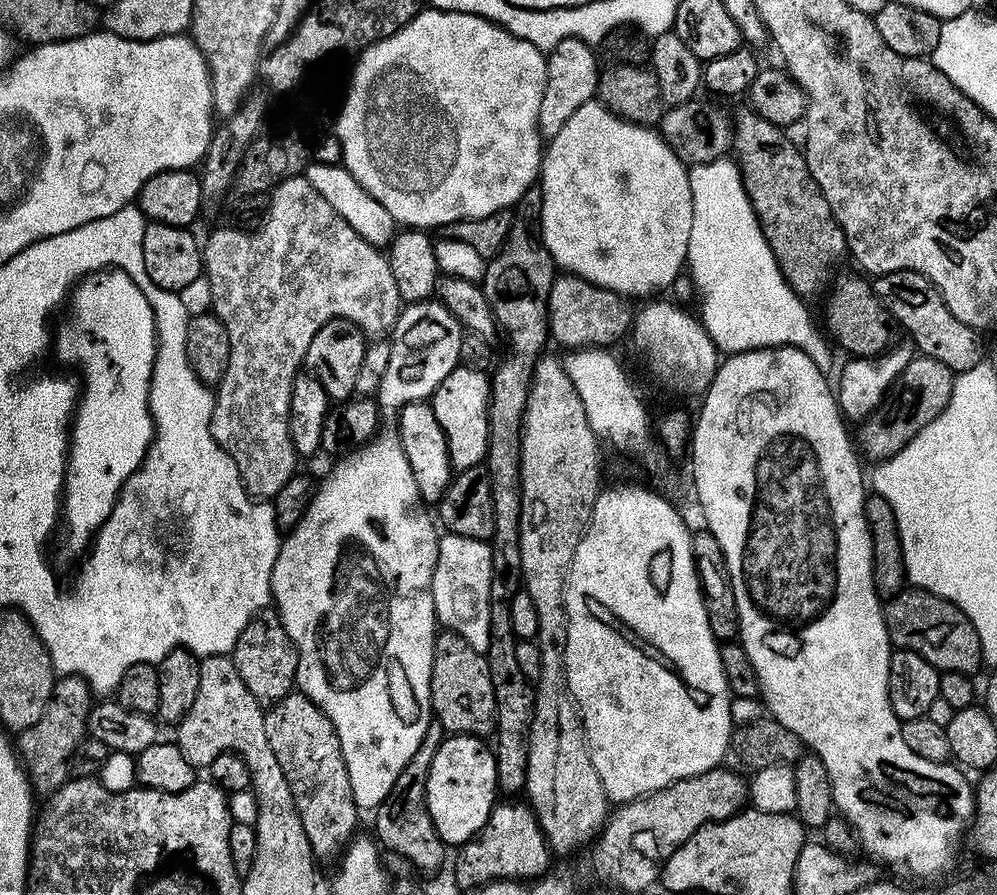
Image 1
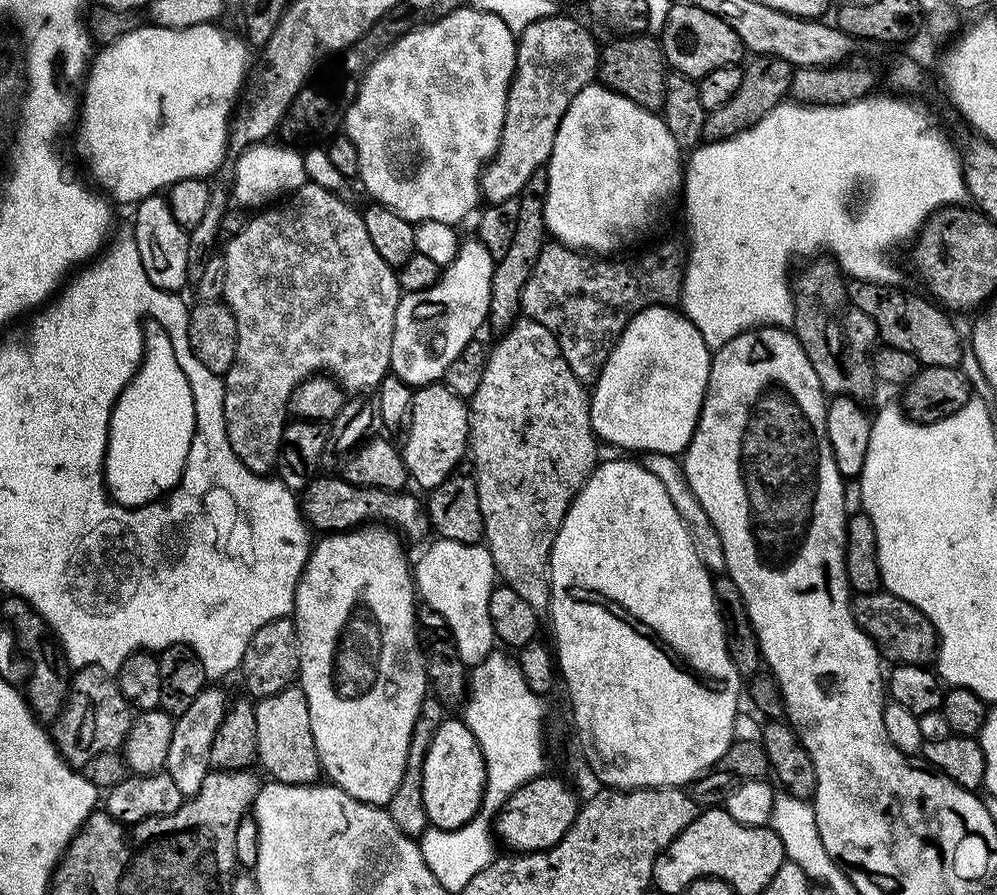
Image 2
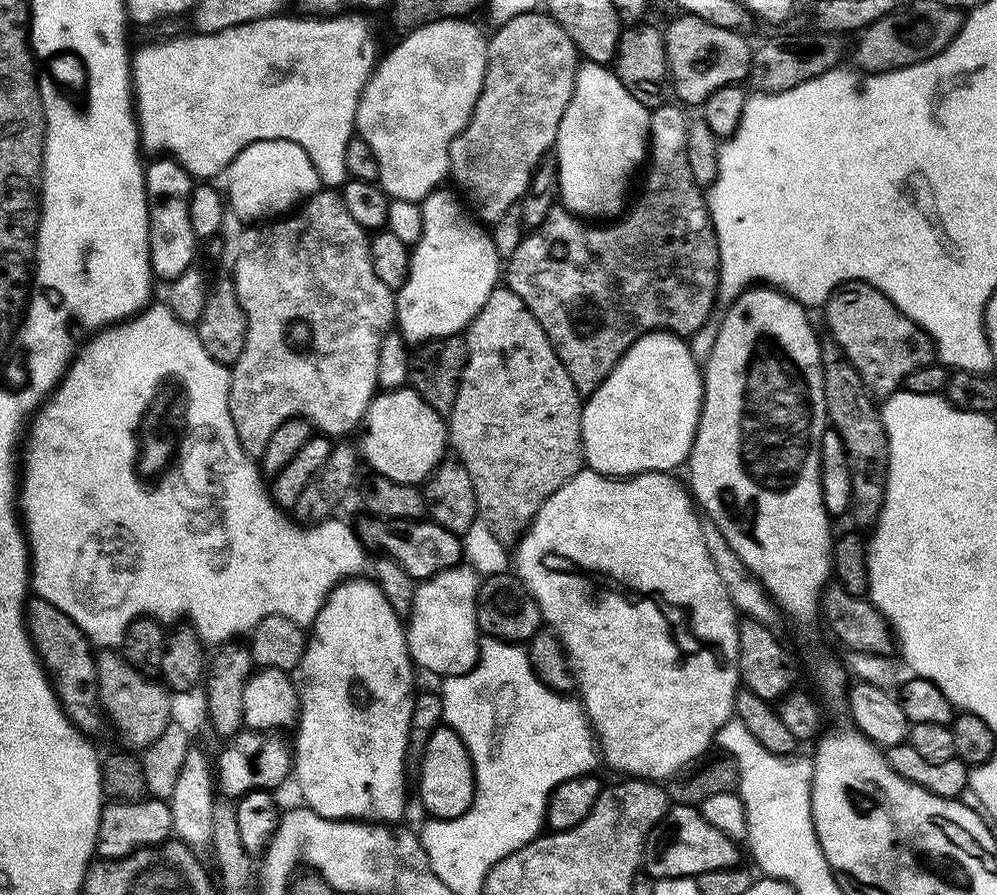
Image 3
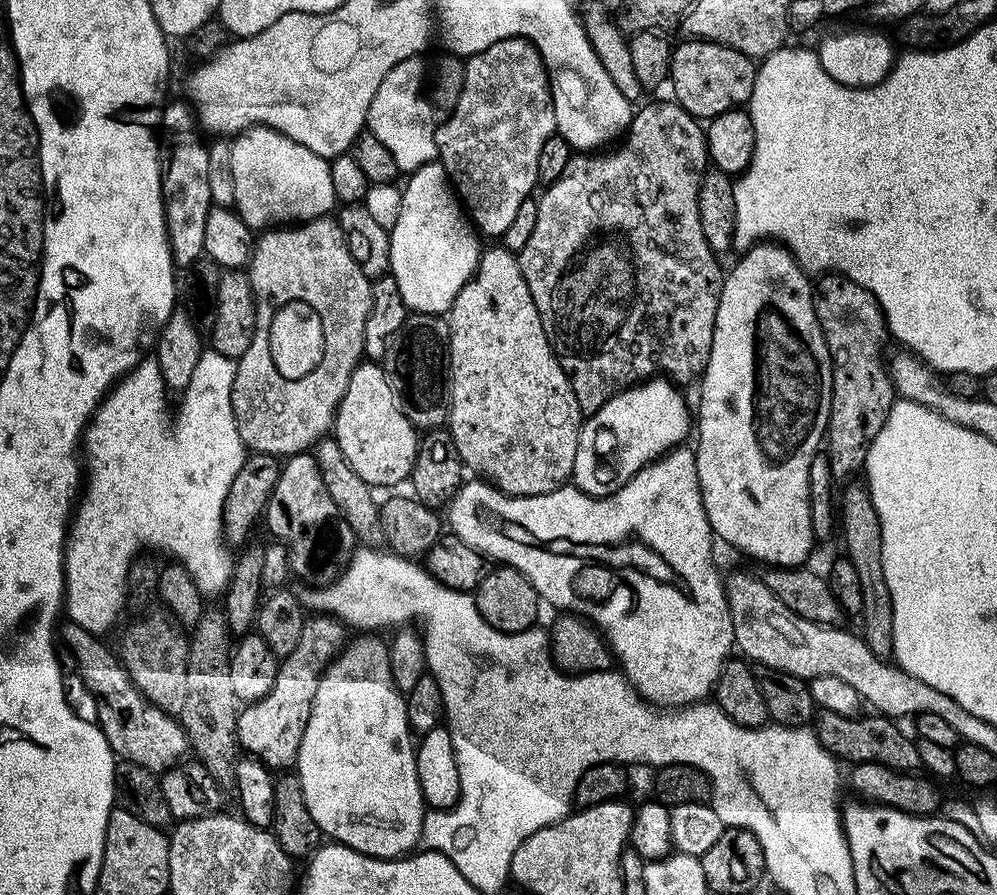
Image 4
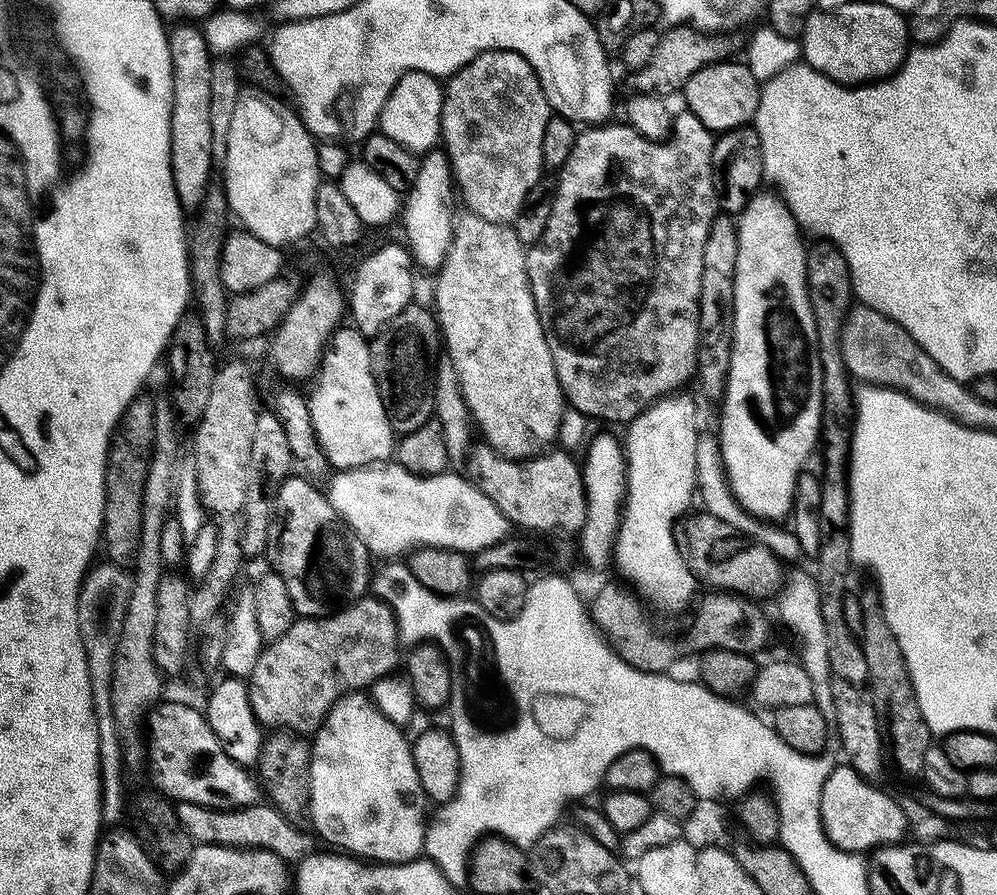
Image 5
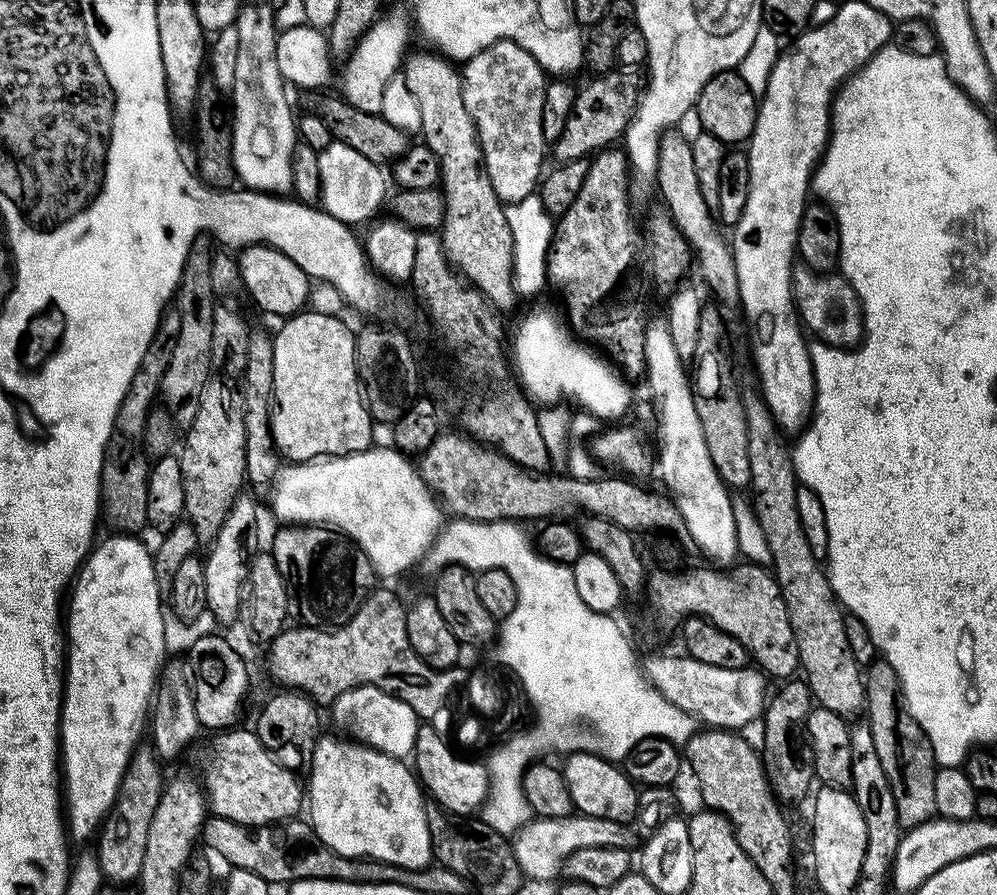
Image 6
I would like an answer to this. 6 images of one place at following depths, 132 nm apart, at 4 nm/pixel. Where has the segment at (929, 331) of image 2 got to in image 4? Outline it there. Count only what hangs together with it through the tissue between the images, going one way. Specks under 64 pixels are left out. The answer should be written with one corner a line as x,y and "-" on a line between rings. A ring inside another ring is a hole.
821,275
812,289
812,301
832,359
832,409
828,415
826,455
833,481
844,486
861,475
871,444
898,399
885,357
880,357
884,339
889,339
890,333
876,295
845,275

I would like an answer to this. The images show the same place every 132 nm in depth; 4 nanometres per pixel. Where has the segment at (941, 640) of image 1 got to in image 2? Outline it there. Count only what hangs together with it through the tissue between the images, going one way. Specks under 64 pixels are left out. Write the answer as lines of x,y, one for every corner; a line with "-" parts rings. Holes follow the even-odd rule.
887,590
859,594
852,601
852,613
860,629
871,636
885,661
892,660
893,665
928,666
933,663
938,647
936,631
931,622
922,614
922,610
918,610
910,602
898,598
893,592

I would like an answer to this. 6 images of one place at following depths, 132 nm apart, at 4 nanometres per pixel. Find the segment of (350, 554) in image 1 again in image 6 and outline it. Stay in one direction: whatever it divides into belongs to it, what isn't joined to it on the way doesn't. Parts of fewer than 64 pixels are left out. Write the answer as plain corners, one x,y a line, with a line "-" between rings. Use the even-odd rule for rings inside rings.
321,735
313,748
313,754
310,761
312,768
312,777
306,780
306,804
312,807
312,817
310,823
312,828
318,834
318,838
322,838
322,842
326,842
326,846
330,846
330,850
334,850
343,856
366,856
370,860
384,860
388,864
397,864
403,868
427,868
433,863
432,840
430,830
427,829
426,813
423,809
425,793
420,793
422,787
421,781
418,779
417,773
411,767
408,768
403,759
395,756
387,756
386,753
379,752
378,749
369,748
366,744
353,742
351,739
335,740
332,736

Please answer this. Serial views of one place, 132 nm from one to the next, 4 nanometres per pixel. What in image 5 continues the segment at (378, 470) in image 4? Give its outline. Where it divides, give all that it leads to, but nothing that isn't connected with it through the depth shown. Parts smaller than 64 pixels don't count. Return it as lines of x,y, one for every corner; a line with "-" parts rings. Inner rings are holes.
341,327
330,341
319,376
316,389
308,392
306,399
313,428
329,465
333,469
343,470
391,461
398,436
392,431
382,394
378,394
378,386
374,382
369,337
357,328

